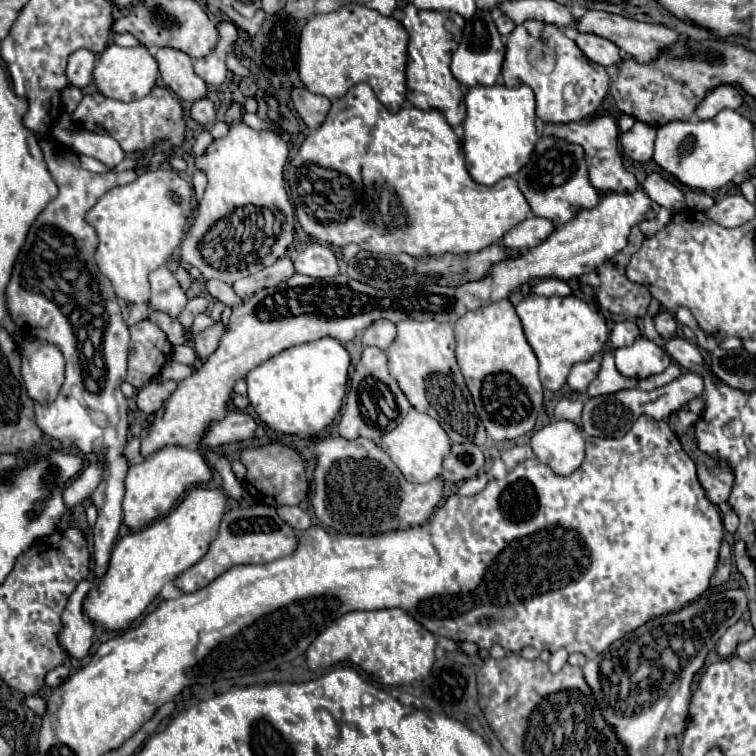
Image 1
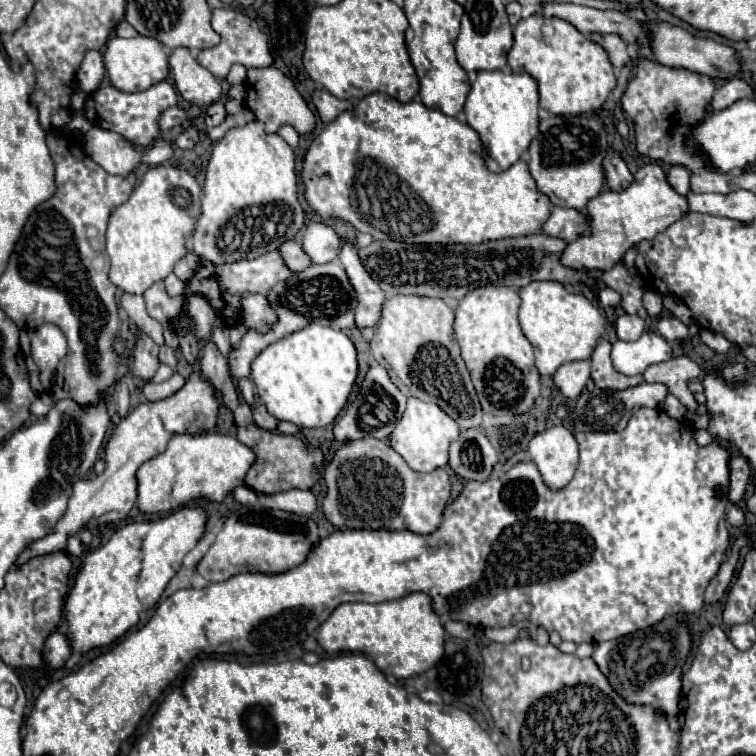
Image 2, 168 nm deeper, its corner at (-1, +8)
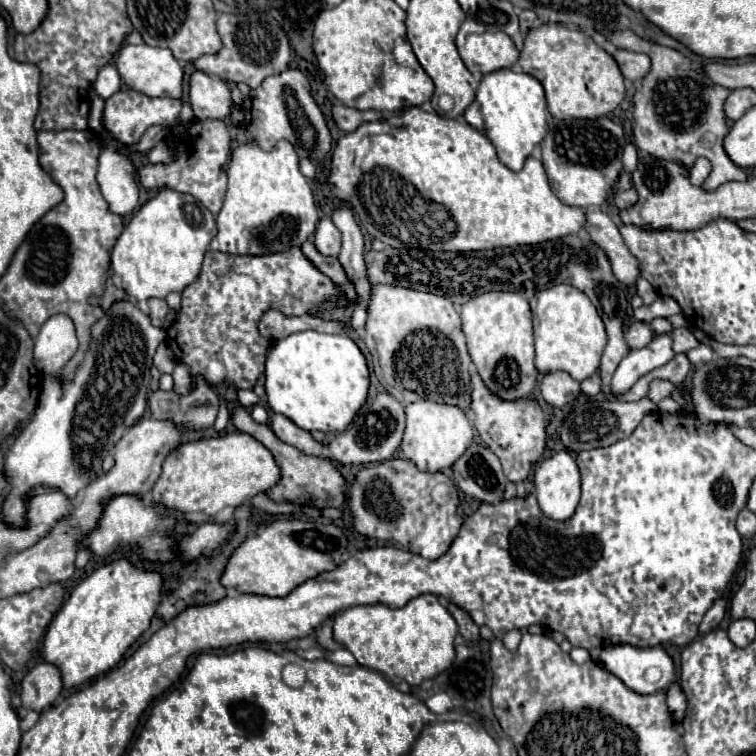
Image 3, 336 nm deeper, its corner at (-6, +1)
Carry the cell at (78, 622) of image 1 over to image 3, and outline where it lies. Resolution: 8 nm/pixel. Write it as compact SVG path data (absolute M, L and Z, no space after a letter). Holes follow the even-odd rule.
M40 661L22 681L22 703L28 709L42 711L50 707L62 691L62 673L56 665Z

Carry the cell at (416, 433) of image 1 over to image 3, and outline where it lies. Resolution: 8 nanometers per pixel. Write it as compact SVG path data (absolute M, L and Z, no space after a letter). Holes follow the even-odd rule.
M420 401L406 405L406 431L402 439L402 455L410 459L420 471L436 473L454 465L454 461L472 443L474 431L458 407L448 407L432 401Z

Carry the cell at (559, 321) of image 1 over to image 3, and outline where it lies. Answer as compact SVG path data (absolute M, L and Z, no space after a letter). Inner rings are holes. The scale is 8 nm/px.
M554 285L530 299L536 339L536 369L542 375L566 371L576 381L596 373L606 345L606 329L590 299L572 285Z

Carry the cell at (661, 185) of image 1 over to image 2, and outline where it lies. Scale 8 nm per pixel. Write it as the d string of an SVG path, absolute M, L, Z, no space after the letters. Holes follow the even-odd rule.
M669 166L667 168L667 178L669 184L679 192L679 194L689 194L689 172L683 166Z

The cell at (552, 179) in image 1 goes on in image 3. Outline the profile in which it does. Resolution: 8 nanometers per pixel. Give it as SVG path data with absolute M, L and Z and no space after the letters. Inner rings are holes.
M598 117L592 121L552 121L542 141L542 163L552 193L570 207L586 209L592 205L602 205L608 199L608 191L614 191L614 185L622 171L624 145L626 139L622 127L616 125L610 117Z

